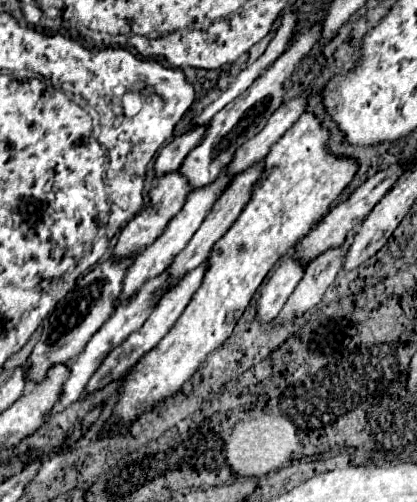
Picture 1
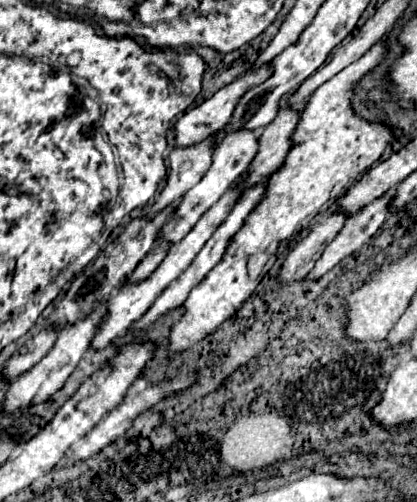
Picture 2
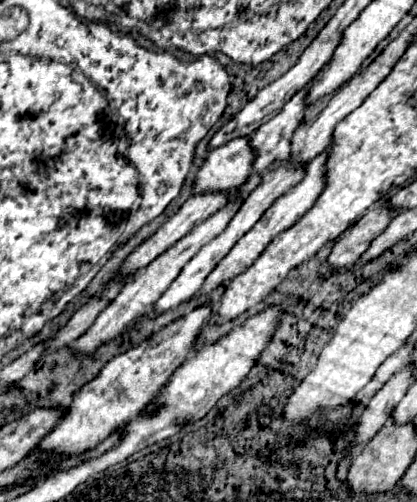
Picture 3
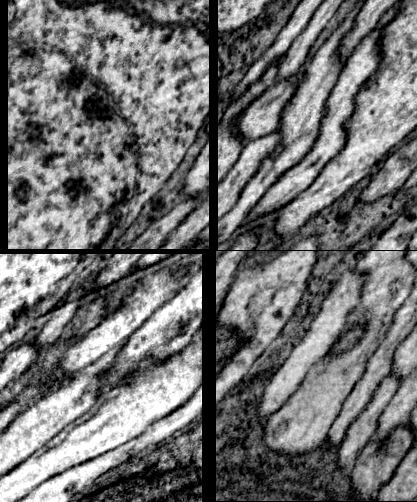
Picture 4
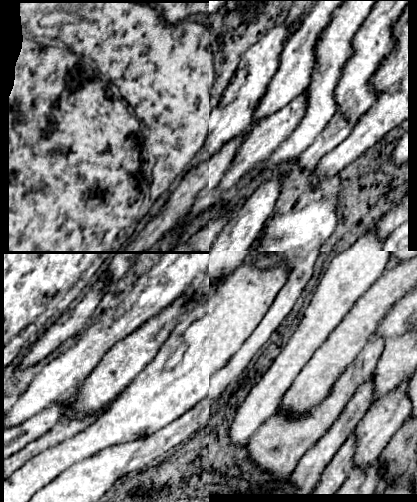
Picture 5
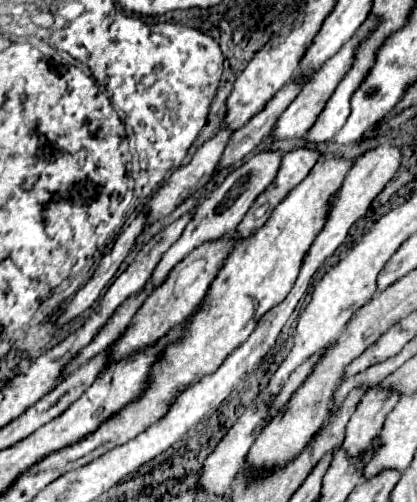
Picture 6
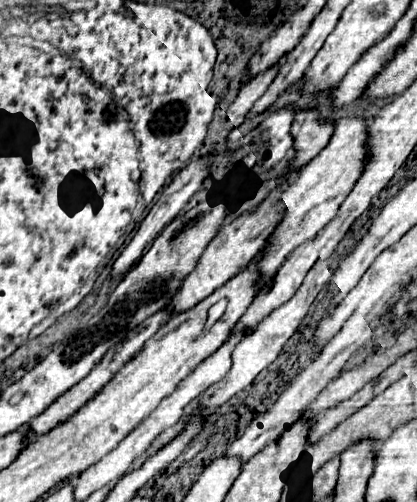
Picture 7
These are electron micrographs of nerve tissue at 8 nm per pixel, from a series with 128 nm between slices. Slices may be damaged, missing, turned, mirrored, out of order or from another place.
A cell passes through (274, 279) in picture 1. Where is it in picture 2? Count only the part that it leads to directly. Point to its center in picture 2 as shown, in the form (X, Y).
(299, 263)

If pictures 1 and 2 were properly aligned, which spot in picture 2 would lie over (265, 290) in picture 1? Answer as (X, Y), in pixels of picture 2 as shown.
(264, 287)

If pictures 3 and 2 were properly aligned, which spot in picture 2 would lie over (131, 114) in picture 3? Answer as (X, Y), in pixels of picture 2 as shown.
(115, 96)

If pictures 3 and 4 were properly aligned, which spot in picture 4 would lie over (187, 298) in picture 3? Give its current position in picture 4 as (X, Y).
(177, 284)

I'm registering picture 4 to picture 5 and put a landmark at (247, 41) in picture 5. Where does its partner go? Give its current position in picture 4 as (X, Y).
(259, 45)

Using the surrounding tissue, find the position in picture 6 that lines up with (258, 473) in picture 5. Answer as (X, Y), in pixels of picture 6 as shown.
(250, 488)

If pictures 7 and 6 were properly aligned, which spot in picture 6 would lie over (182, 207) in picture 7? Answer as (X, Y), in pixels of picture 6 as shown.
(177, 201)

